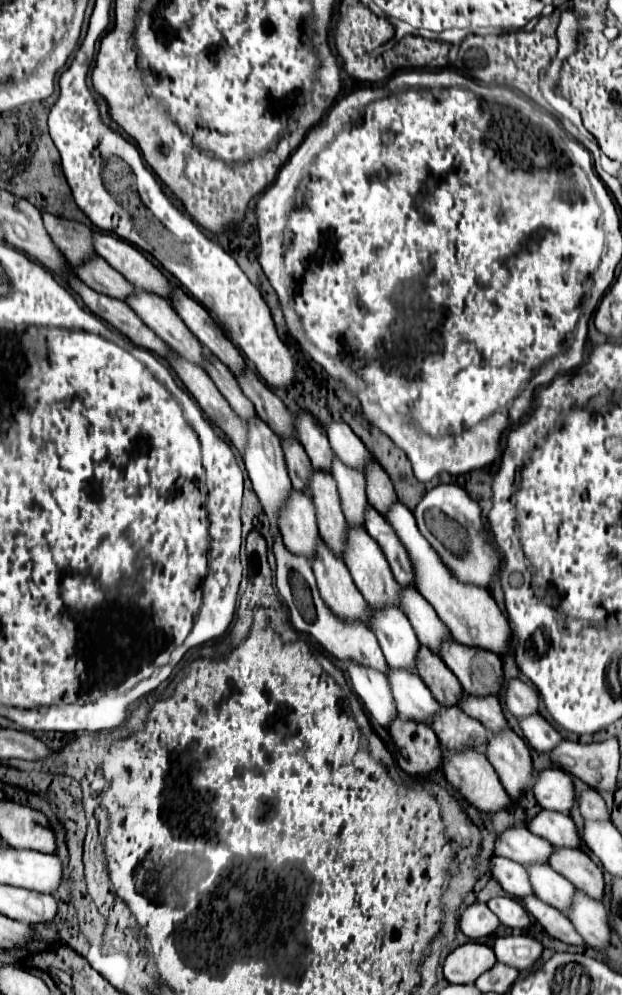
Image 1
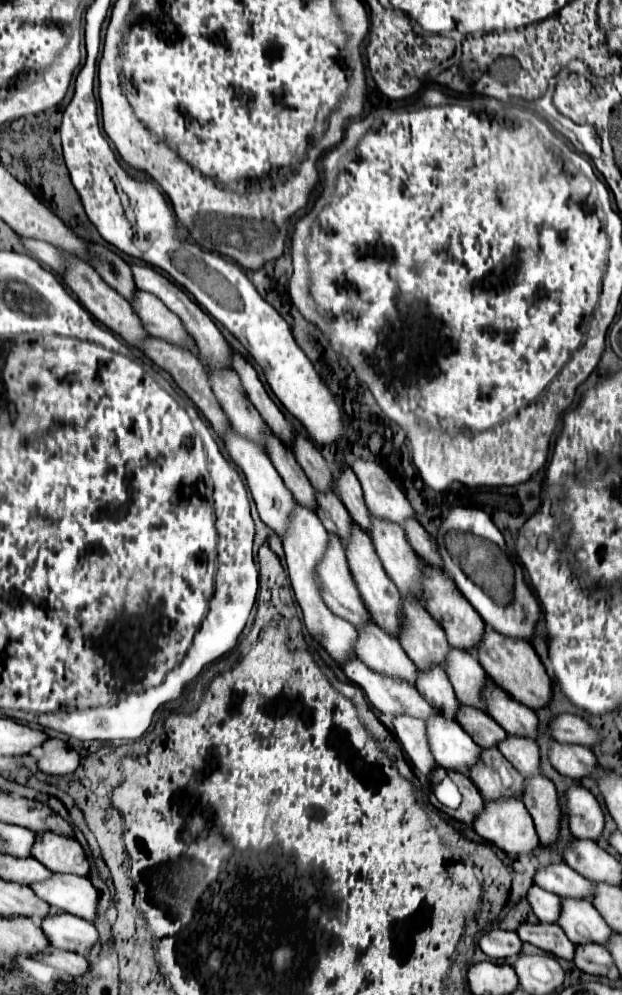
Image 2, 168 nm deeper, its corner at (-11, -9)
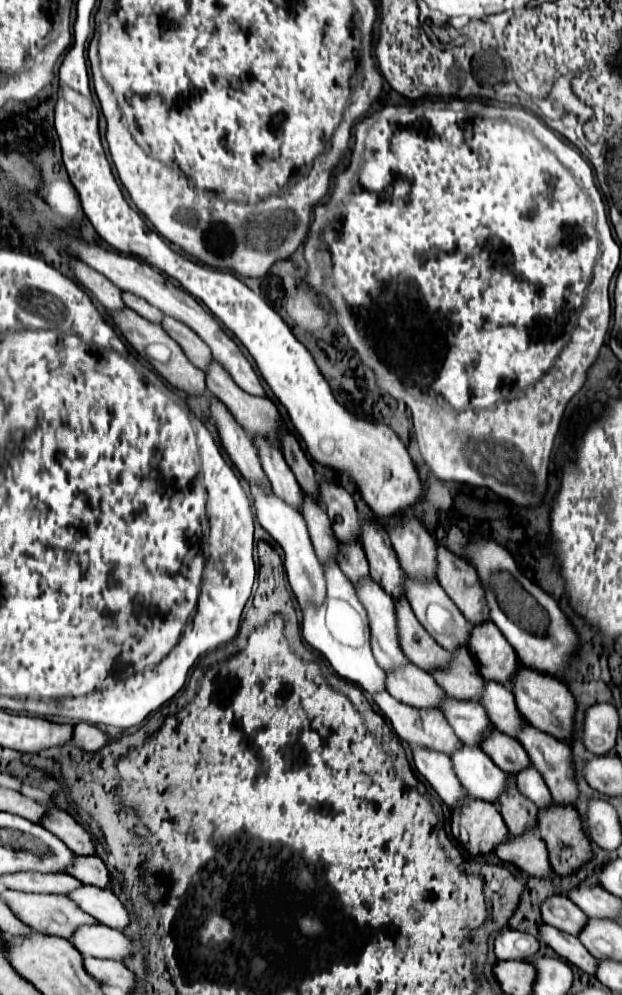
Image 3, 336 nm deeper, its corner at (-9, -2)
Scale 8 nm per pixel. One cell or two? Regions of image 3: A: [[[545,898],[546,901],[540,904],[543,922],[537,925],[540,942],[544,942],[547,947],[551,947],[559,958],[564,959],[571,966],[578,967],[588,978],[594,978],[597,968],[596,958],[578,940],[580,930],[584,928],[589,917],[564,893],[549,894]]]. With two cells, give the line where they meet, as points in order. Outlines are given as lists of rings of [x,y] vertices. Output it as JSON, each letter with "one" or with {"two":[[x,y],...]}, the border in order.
{"A":{"two":[[542,922],[560,929],[577,936]]}}

